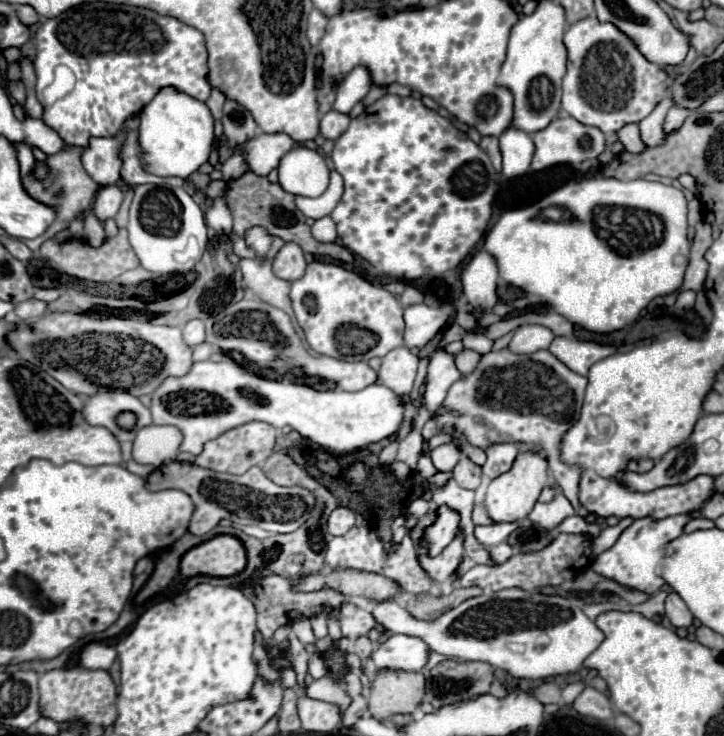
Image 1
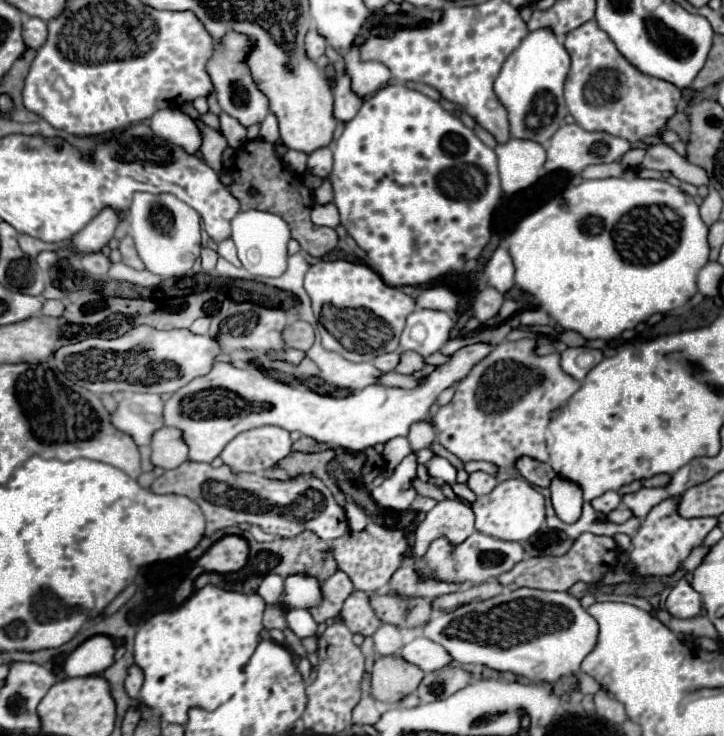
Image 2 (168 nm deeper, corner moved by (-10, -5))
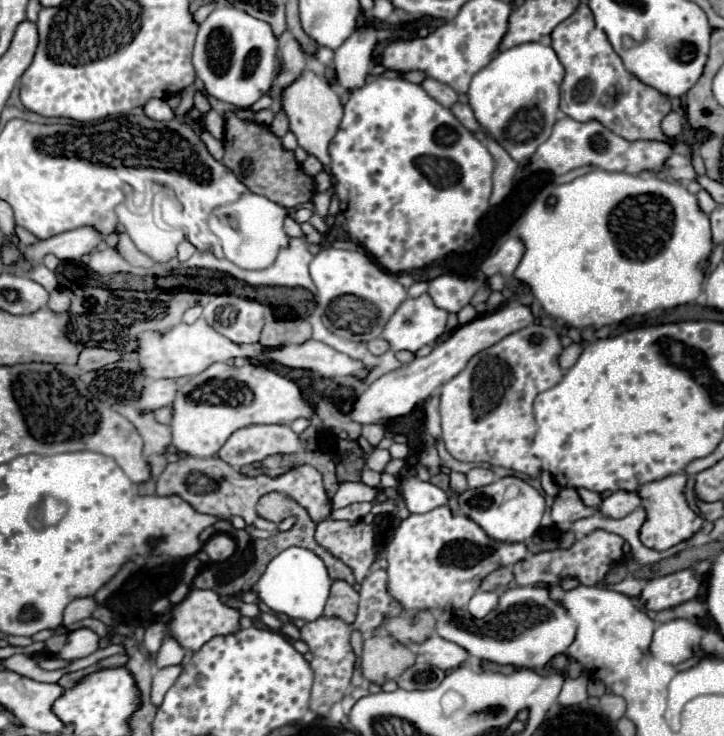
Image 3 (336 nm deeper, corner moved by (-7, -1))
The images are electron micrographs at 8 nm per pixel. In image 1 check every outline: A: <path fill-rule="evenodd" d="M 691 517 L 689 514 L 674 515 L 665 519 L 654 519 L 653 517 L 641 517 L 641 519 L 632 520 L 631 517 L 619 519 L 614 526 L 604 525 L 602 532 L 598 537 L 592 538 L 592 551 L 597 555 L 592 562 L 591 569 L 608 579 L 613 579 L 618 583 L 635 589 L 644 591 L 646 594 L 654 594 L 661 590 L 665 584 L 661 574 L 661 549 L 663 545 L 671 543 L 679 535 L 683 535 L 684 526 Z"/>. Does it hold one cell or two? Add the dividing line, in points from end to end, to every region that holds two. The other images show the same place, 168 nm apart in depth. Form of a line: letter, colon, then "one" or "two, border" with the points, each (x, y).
A: two, border (633, 520), (611, 546), (597, 555)

